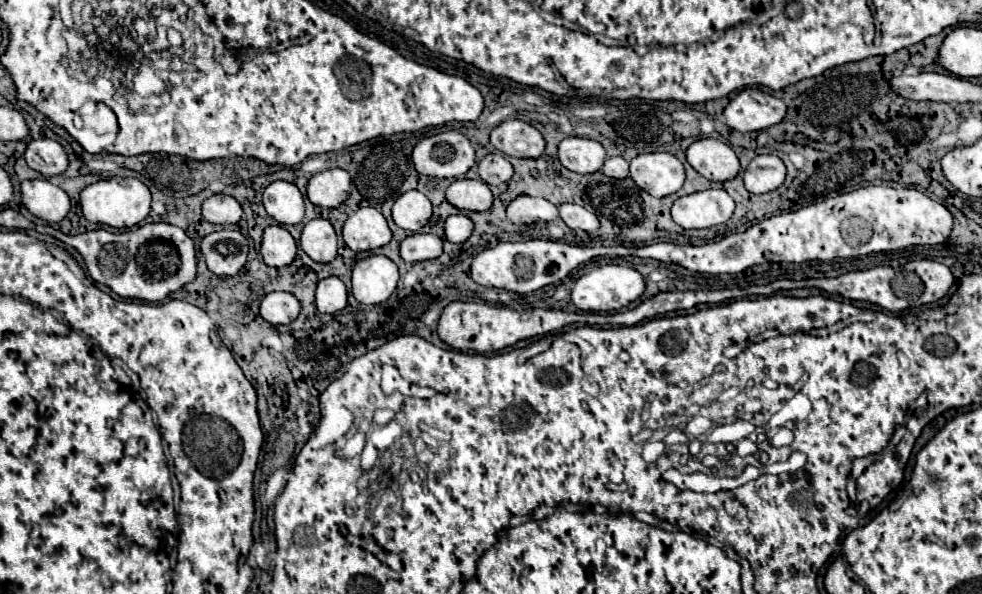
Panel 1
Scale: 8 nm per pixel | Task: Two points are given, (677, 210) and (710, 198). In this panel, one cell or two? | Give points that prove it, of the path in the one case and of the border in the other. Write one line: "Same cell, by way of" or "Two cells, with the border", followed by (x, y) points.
Same cell, by way of (694, 208)

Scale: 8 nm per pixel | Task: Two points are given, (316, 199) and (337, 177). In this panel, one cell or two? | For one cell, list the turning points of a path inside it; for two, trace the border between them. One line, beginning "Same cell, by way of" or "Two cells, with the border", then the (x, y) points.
Same cell, by way of (324, 186)

